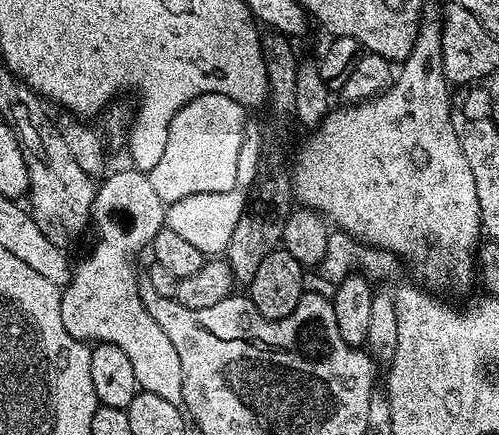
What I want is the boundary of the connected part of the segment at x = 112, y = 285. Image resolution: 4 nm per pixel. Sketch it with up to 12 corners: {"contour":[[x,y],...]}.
{"contour":[[106,175],[97,245],[61,293],[67,334],[127,354],[140,391],[183,398],[133,255],[165,227],[148,175]]}

